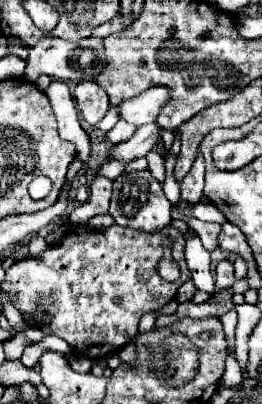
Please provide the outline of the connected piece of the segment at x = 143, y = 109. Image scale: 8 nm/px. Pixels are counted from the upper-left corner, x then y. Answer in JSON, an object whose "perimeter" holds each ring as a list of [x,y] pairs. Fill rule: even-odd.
{"perimeter":[[[151,86],[139,96],[133,96],[125,102],[121,102],[121,116],[135,124],[137,128],[149,122],[155,122],[161,108],[167,106],[167,100],[171,98],[171,88],[163,86]]]}

